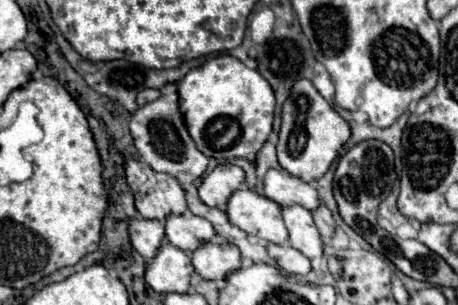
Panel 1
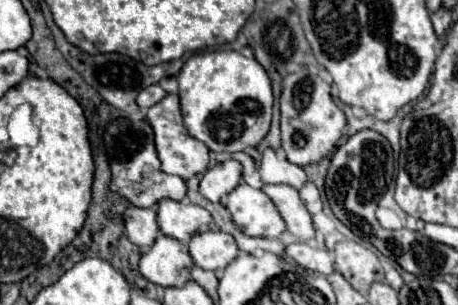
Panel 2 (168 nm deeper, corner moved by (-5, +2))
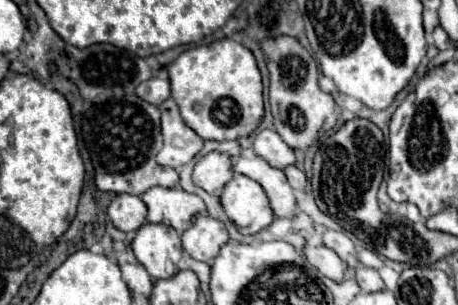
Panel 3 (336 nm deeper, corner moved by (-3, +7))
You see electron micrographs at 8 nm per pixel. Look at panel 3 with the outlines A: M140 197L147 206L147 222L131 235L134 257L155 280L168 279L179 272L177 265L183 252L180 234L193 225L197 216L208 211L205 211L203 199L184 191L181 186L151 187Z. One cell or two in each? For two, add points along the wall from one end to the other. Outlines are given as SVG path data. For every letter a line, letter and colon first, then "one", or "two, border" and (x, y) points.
A: two, border (147, 222), (168, 224), (180, 233)

